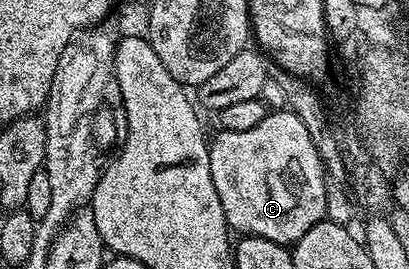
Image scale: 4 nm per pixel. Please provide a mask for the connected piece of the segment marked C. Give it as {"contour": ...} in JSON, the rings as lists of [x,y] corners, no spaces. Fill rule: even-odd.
{"contour":[[[271,110],[252,129],[219,130],[218,136],[209,140],[212,185],[216,185],[231,232],[293,245],[326,219],[328,174],[317,155],[311,128],[296,112]]]}

